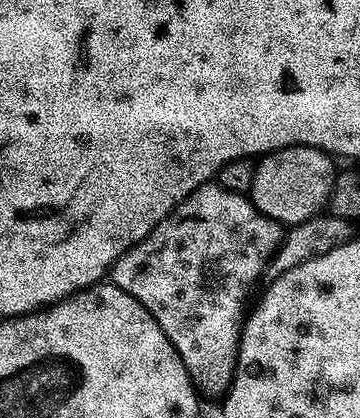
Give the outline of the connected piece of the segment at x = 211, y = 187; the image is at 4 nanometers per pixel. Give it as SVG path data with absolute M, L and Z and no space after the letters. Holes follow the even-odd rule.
M209 182L191 192L165 220L150 230L145 240L126 250L126 254L122 254L122 258L112 265L110 280L146 306L154 322L162 326L166 338L170 338L184 359L188 371L197 381L205 379L205 390L223 393L225 378L231 377L236 366L237 324L244 295L260 274L265 273L269 260L280 247L281 239L280 223L258 211L245 193L230 192L220 184ZM212 368L216 368L217 374L224 376L224 380L220 376L208 376Z

